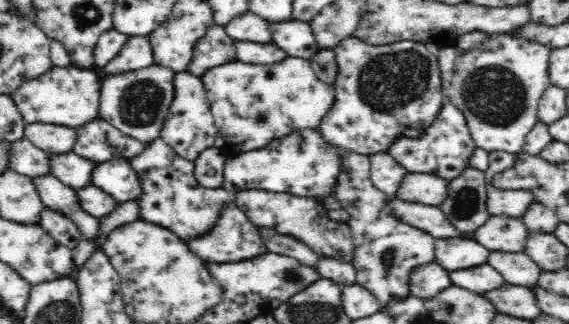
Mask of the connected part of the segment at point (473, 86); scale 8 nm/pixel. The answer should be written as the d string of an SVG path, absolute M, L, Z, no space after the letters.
M512 32L495 33L475 49L456 57L447 101L462 111L476 147L489 154L523 151L526 136L537 123L540 98L551 85L548 76L551 49L540 42L516 37Z

